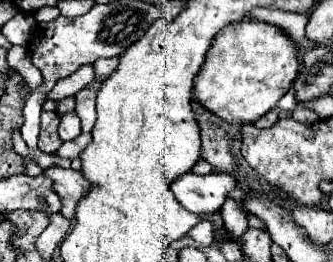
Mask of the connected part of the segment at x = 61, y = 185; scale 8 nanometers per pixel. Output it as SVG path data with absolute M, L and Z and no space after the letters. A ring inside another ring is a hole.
M52 165L42 175L54 181L54 189L62 199L62 211L60 213L66 219L74 219L76 203L82 199L82 195L86 195L86 189L90 189L90 183L82 177L80 171L74 171L72 167L64 169L64 167Z

